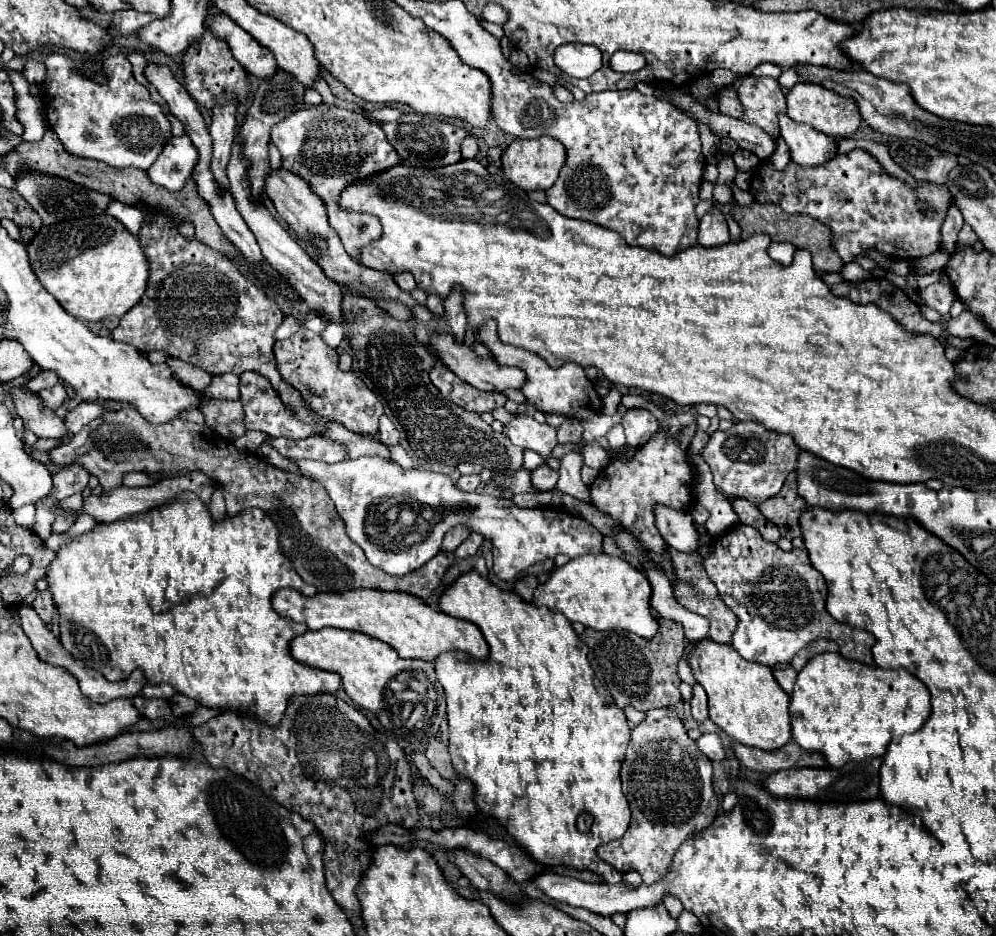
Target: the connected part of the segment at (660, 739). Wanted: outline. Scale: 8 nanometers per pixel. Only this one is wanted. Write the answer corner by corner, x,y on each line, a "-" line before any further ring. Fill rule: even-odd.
673,709
647,711
647,719
633,727
621,765
623,795
631,807
631,825
621,839
597,847
597,855
621,873
639,871
645,883
667,873
667,867
689,833
709,827
717,815
717,795
711,785
711,761
689,739

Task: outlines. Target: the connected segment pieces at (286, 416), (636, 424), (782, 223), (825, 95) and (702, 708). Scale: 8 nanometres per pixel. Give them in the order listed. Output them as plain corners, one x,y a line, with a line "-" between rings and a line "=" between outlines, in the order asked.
245,371
241,375
241,403
243,403
243,413
245,413
245,427
263,431
271,437
289,437
289,439
305,439
311,435
319,435
323,429
319,425
303,423
295,419
295,413
281,401
279,393
273,389
267,377
255,371
=
643,408
628,409
621,425
625,427
625,437
631,447
643,447
659,429
657,419
=
753,203
751,207
735,205
731,209
731,215
741,227
741,239
749,239
753,235
765,233
771,237
771,241
787,241
787,243
793,243
797,249
807,249
813,255
817,273
839,273
843,267
843,261
839,259
839,255
835,253
833,243
831,243
831,235
833,235
831,229
827,225
819,223
817,219
811,219
807,215
783,215
783,211
779,211
779,207
759,205
759,203
=
799,83
795,85
789,95
787,95
787,115
799,123
807,123
815,127
817,131
833,137
833,139
843,139
851,137
859,125
861,125
861,115
857,109
857,103
849,97
841,97
831,89
825,89
815,83
=
697,683
693,685
693,699
691,699
691,715
697,723
703,723
705,719
709,719
709,711
707,711
707,695
705,689

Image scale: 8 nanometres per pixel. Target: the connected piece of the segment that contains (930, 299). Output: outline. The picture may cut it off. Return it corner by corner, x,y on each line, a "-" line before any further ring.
939,281
939,283
933,283
929,285
927,289
919,291
921,295
921,301
933,309
937,309
943,317
949,313
953,301
955,301
955,295
953,295
953,289
947,281

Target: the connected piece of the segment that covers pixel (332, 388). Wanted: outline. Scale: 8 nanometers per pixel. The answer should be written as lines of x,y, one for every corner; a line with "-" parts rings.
305,327
295,335
275,341
277,369
285,383
295,387
305,405
321,419
331,423
341,423
353,433
375,435
379,429
379,417
383,415
383,405
377,395
353,373
339,369
339,355
335,349
325,345
325,341

